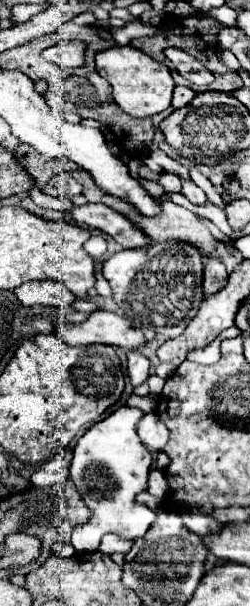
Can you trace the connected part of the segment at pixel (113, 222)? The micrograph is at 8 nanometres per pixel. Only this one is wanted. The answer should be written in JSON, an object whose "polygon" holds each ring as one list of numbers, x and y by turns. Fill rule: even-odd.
{"polygon":[[87,202,85,206,73,206,69,216,79,226,95,228,95,230,109,234,123,248,139,248,139,246,149,242,149,238,143,234,143,230,139,226,135,226,129,218,111,210,105,204]]}

